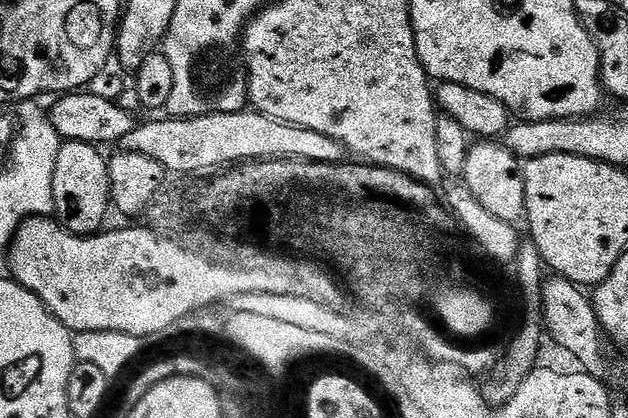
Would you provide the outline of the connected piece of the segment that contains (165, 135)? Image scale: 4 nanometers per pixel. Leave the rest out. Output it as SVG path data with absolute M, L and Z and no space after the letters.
M252 108L197 118L160 117L164 118L157 122L141 121L124 137L122 146L130 153L148 156L171 173L173 170L176 174L192 176L247 158L305 158L319 162L343 162L346 158L344 145L338 140L330 140L330 136L322 136L322 132L310 132L280 122Z

